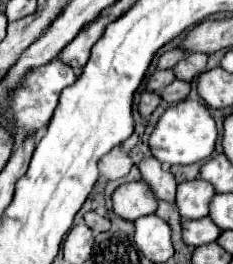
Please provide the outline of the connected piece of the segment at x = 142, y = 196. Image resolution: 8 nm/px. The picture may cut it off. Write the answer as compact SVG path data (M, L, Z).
M145 182L121 184L113 192L113 210L117 216L135 222L141 216L155 214L157 196Z

